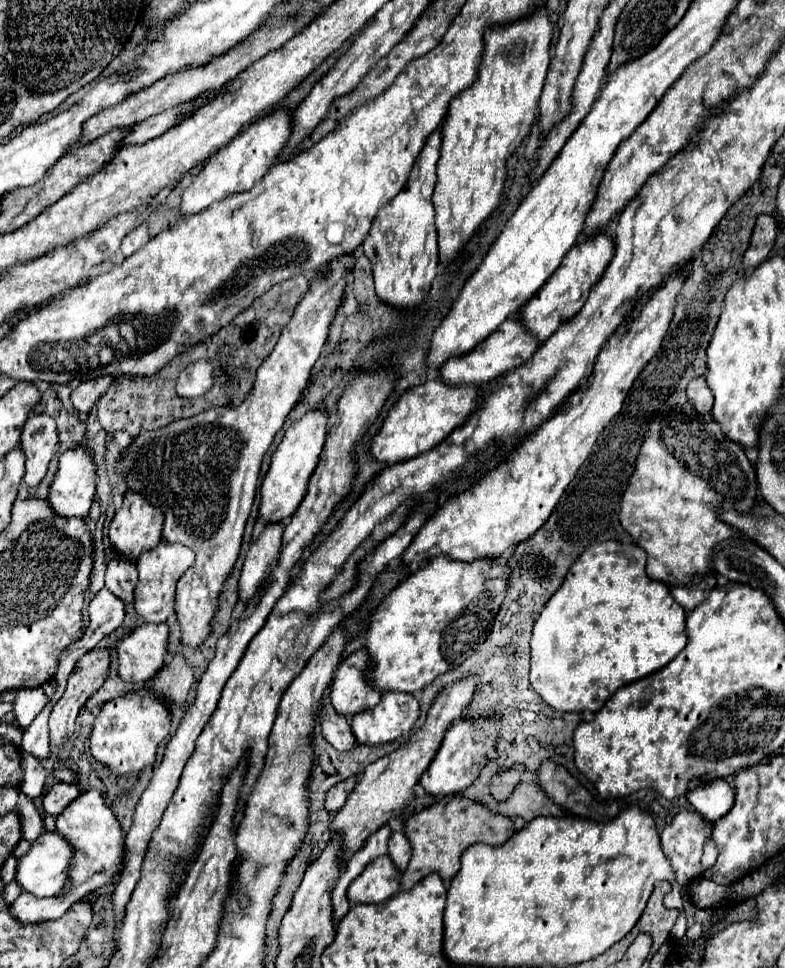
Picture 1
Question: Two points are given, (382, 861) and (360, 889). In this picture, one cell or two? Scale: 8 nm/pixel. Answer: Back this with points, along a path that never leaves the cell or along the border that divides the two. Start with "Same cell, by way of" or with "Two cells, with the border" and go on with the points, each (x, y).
Same cell, by way of (360, 888)

